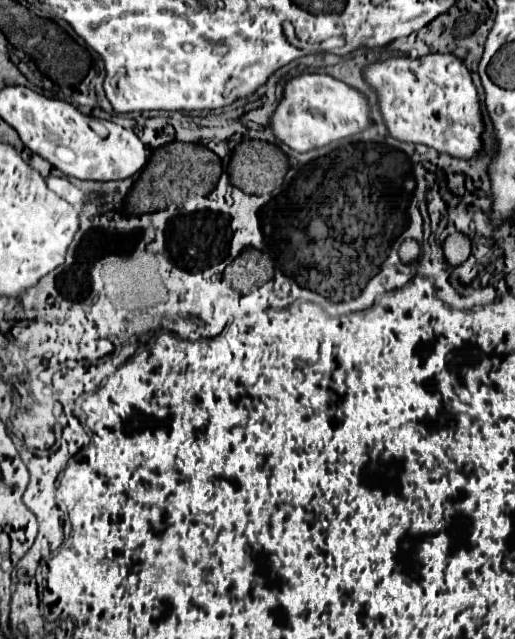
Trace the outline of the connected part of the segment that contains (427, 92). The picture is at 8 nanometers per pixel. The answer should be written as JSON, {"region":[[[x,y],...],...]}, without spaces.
{"region":[[[430,54],[424,58],[397,56],[384,62],[370,64],[364,70],[364,76],[370,82],[370,86],[378,92],[380,108],[384,112],[384,122],[394,138],[404,142],[414,142],[414,144],[426,144],[442,154],[450,154],[460,160],[474,160],[482,156],[484,120],[480,110],[480,98],[468,68],[460,58],[456,58],[454,54]]]}

